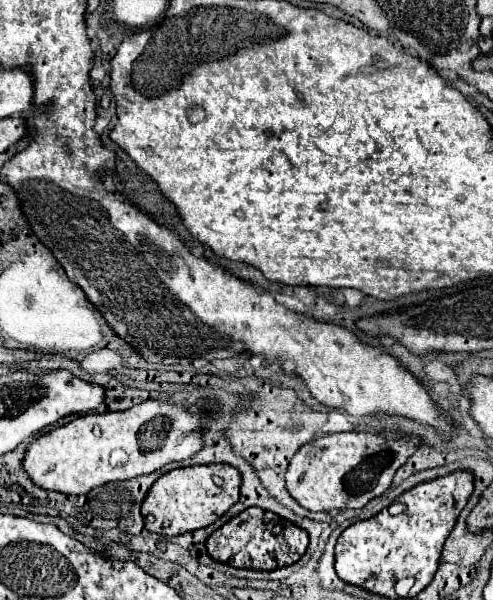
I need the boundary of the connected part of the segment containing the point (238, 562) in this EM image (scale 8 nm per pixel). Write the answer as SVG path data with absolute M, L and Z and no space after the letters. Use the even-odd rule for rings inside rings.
M249 507L247 511L239 513L223 527L219 527L215 533L211 533L211 537L207 539L207 551L213 559L227 563L231 567L261 569L261 571L273 571L297 563L307 551L307 545L309 545L309 535L305 529L295 527L293 523L287 523L281 517L263 511L259 507Z

